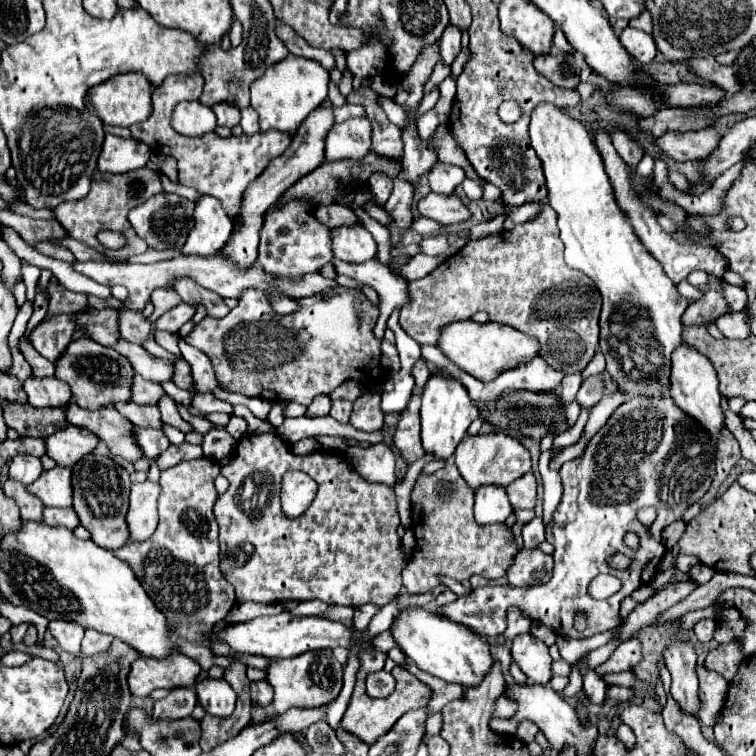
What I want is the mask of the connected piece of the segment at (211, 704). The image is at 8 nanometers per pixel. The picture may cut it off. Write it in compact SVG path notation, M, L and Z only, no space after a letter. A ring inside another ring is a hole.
M203 679L195 685L195 691L199 703L209 715L219 719L231 717L237 695L225 679Z

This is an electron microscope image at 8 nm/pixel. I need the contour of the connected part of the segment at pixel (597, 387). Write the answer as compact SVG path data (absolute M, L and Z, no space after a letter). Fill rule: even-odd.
M595 375L595 377L589 377L587 381L581 383L581 389L577 393L577 401L581 403L583 409L591 409L603 397L601 393L603 393L603 375Z

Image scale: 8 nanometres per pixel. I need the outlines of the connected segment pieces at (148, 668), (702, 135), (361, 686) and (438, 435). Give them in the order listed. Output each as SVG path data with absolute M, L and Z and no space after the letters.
M177 653L167 659L147 659L139 657L133 661L129 671L129 689L135 697L145 697L155 689L171 689L177 685L195 685L201 667Z
M713 127L699 131L665 131L655 139L657 149L673 161L693 161L705 157L717 147L719 133Z
M367 649L365 653L359 653L359 671L357 671L357 683L355 683L355 691L353 691L353 697L349 701L349 707L341 719L341 727L349 733L353 733L355 737L359 737L361 741L365 741L367 745L373 745L377 741L377 737L381 737L383 733L387 733L395 721L405 715L407 711L413 711L413 709L421 709L427 705L429 697L431 697L431 689L429 685L421 683L415 675L411 675L409 671L401 669L401 667L395 667L393 669L393 677L397 677L397 689L385 697L385 699L371 699L367 693L365 693L365 677L373 671L381 671L383 665L385 665L385 659L387 655L381 653L381 651L375 651L375 649Z
M431 375L425 385L423 405L421 405L421 441L423 441L425 453L441 461L447 461L449 457L453 457L455 447L467 435L467 429L471 421L477 419L477 415L479 413L473 405L473 399L467 395L465 387L459 381L455 381L449 375L443 375L443 377Z

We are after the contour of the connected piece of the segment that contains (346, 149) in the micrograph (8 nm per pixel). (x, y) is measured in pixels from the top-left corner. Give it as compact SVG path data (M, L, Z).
M353 117L335 125L325 137L325 161L353 159L361 161L369 153L371 123L365 117Z

